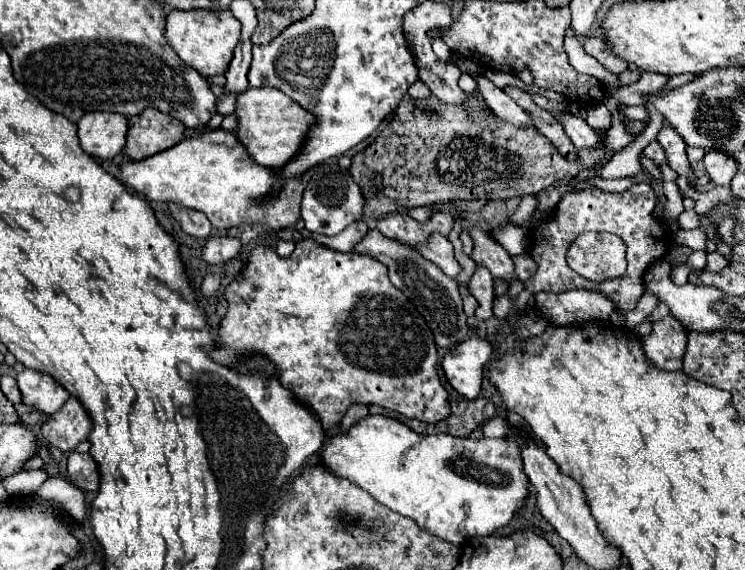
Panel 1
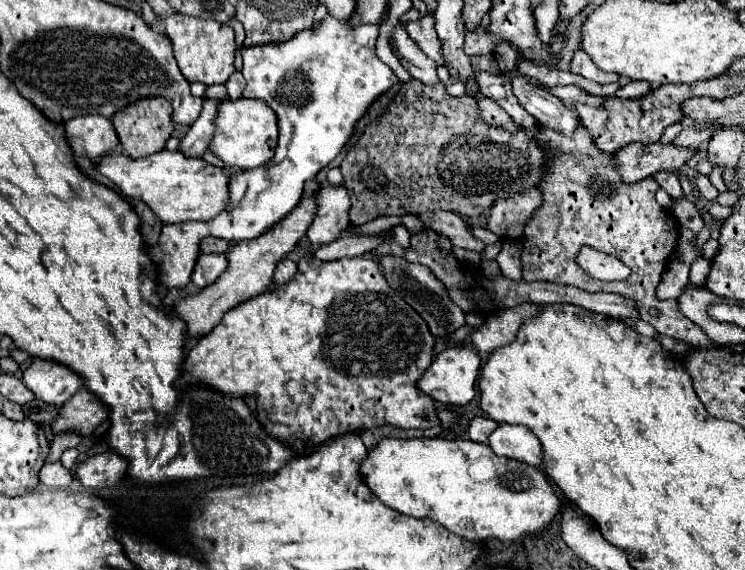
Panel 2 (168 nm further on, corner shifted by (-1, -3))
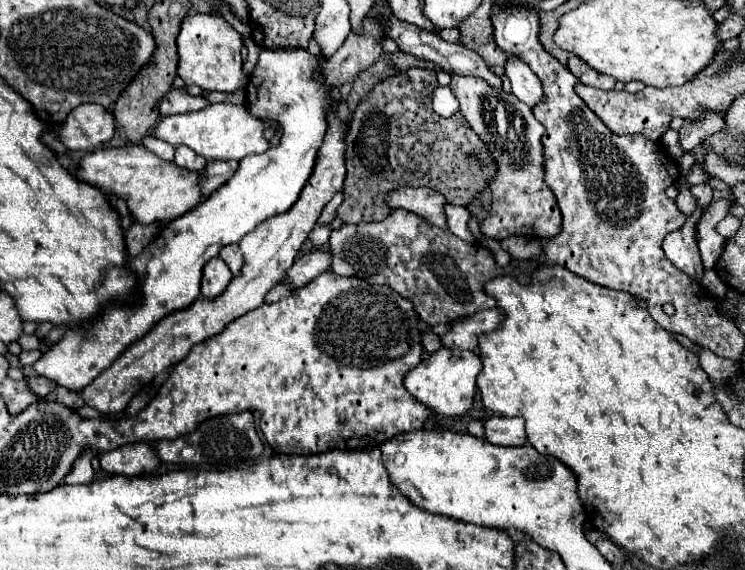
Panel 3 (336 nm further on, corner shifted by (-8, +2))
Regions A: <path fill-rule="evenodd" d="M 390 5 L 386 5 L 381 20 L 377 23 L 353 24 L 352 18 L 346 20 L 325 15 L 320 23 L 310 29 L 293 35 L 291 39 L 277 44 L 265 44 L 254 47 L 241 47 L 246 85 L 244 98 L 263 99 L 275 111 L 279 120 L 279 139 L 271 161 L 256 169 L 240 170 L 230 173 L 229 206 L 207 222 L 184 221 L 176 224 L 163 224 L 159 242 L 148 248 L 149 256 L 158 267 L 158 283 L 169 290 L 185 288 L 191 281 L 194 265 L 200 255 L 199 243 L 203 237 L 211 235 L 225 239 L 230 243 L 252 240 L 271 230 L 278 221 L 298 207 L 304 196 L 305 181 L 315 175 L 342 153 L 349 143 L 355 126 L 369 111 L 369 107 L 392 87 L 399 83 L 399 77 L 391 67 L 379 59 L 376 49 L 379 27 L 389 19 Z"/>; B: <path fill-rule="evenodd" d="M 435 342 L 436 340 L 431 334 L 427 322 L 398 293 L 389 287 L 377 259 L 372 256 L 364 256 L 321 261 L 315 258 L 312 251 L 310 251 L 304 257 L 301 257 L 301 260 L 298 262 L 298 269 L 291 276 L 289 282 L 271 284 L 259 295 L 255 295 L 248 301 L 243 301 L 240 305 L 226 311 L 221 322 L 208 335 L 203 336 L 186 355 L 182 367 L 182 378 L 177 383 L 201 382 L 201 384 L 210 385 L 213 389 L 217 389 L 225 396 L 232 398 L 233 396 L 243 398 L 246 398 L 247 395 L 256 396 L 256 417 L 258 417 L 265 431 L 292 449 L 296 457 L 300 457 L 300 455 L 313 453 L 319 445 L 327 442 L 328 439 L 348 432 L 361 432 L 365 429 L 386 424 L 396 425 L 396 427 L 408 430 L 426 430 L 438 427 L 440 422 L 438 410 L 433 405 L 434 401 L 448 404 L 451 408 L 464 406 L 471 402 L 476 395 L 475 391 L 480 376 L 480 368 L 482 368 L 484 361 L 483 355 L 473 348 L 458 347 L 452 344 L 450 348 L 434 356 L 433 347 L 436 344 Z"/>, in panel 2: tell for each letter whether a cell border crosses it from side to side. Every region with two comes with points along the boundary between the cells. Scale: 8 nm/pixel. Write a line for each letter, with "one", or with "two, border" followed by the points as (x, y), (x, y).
A: one
B: two, border (434, 356), (417, 382), (417, 385), (434, 400)

